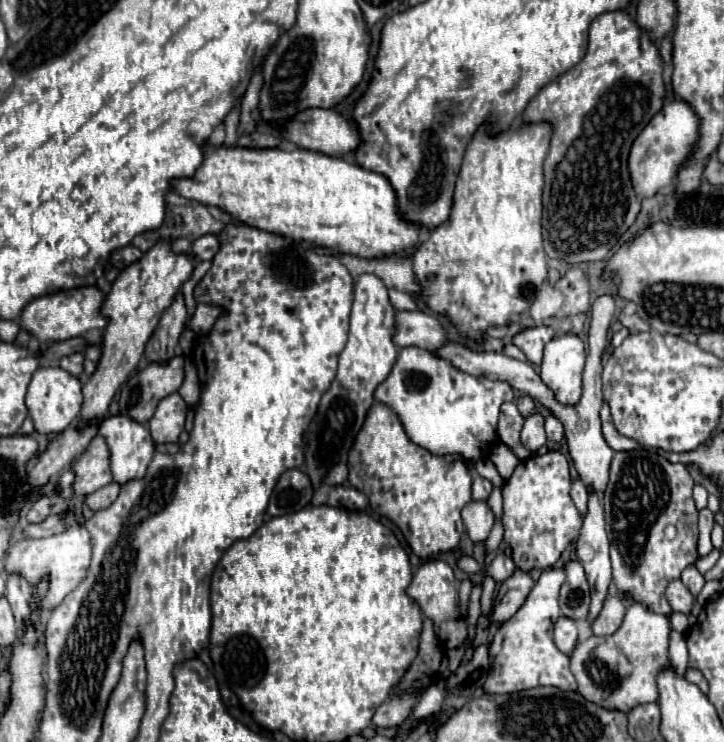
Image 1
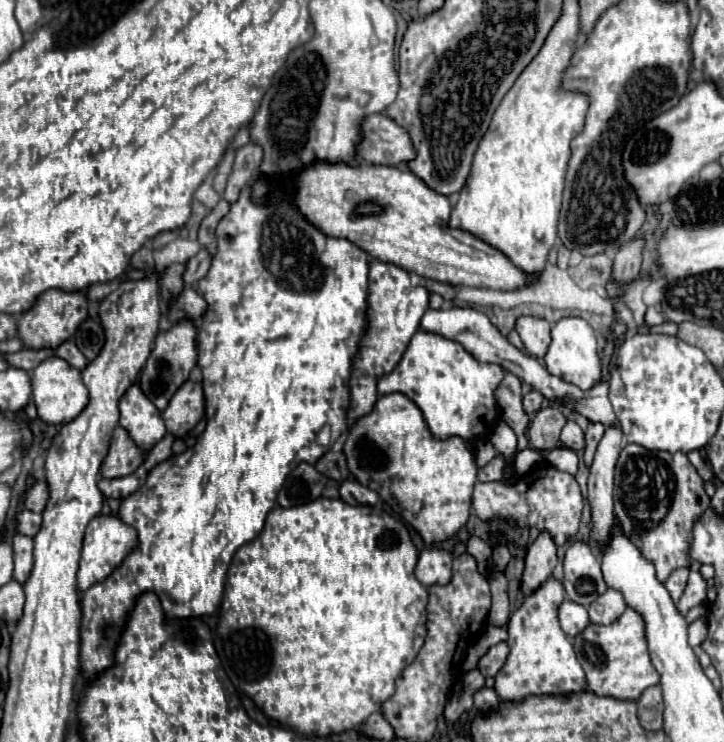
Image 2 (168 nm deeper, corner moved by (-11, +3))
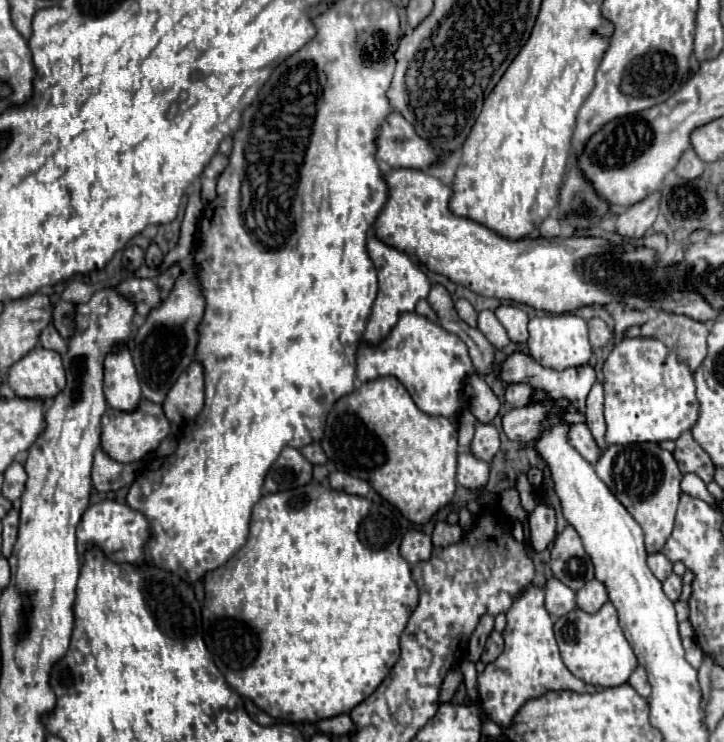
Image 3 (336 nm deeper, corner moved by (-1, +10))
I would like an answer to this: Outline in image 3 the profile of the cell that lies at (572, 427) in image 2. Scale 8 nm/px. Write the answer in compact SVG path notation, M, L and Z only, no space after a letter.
M573 424L571 430L569 430L569 442L591 464L595 464L599 460L599 456L603 454L601 448L597 446L597 442L593 440L591 430L587 428L587 424Z

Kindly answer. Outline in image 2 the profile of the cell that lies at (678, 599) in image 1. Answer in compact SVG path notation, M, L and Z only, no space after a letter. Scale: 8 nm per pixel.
M677 569L671 573L671 577L665 583L665 587L675 603L679 601L679 597L683 595L683 589L687 587L687 575L689 575L689 569Z

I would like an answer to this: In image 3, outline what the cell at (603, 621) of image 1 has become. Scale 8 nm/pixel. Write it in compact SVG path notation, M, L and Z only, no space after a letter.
M599 580L587 582L581 590L577 590L577 606L589 614L597 612L607 602L607 590Z

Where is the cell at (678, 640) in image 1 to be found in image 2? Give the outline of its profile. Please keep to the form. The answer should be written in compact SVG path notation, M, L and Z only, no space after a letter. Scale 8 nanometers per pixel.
M691 571L689 573L689 583L687 583L687 589L683 593L683 597L679 599L677 603L677 611L681 615L685 615L691 607L695 605L701 605L707 597L707 581L703 579L703 575L699 571Z

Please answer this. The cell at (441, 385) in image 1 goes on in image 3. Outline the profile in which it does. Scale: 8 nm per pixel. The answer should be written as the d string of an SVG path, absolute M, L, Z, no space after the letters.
M415 312L401 314L389 336L379 344L359 342L357 346L357 378L361 382L369 382L379 376L395 376L407 388L417 408L431 416L453 418L465 408L463 386L471 370L473 362L465 342Z

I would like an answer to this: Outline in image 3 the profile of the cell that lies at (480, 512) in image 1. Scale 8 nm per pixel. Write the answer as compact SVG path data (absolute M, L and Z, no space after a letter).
M469 450L457 458L457 482L473 492L479 492L487 484L487 462L475 458Z

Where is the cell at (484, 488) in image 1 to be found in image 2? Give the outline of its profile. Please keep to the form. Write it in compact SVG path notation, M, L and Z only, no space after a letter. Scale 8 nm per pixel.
M499 455L497 459L493 459L491 463L487 463L483 469L479 469L479 481L481 483L489 483L489 481L501 481L503 477L503 457Z

